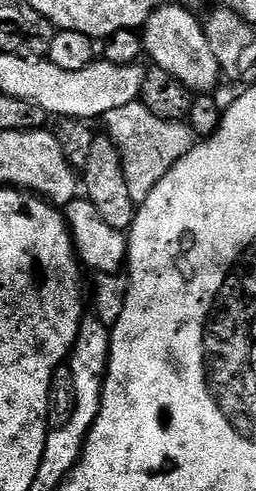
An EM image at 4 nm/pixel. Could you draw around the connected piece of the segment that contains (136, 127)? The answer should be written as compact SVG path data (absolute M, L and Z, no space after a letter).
M140 100L107 112L103 125L104 133L121 153L127 192L131 192L131 200L135 204L145 202L147 196L151 196L155 184L159 184L159 180L163 180L163 176L195 145L195 135L188 124L184 121L163 120L148 110Z

